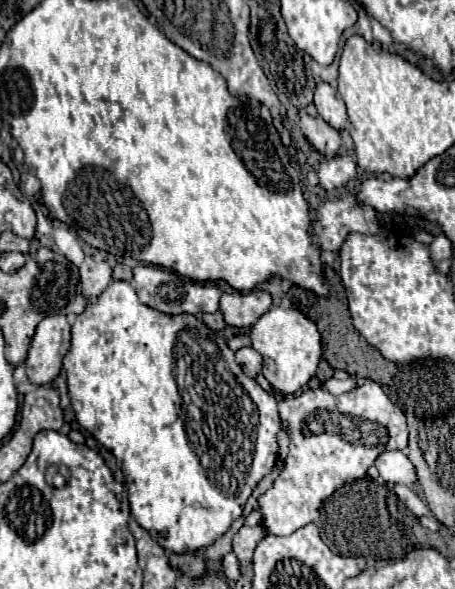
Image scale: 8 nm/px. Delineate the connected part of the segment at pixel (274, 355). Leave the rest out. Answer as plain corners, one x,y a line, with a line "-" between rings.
270,309
264,313
258,323
252,327
250,333
252,347
262,355
262,375
270,381
270,385
282,393
296,393
300,391
310,377
316,373
320,357
322,357
322,343
316,323
304,315
300,309

